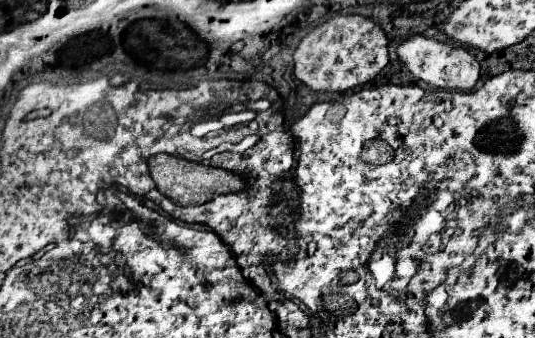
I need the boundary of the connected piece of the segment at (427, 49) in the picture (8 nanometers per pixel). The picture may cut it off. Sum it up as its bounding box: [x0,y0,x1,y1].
[397,35,479,91]

